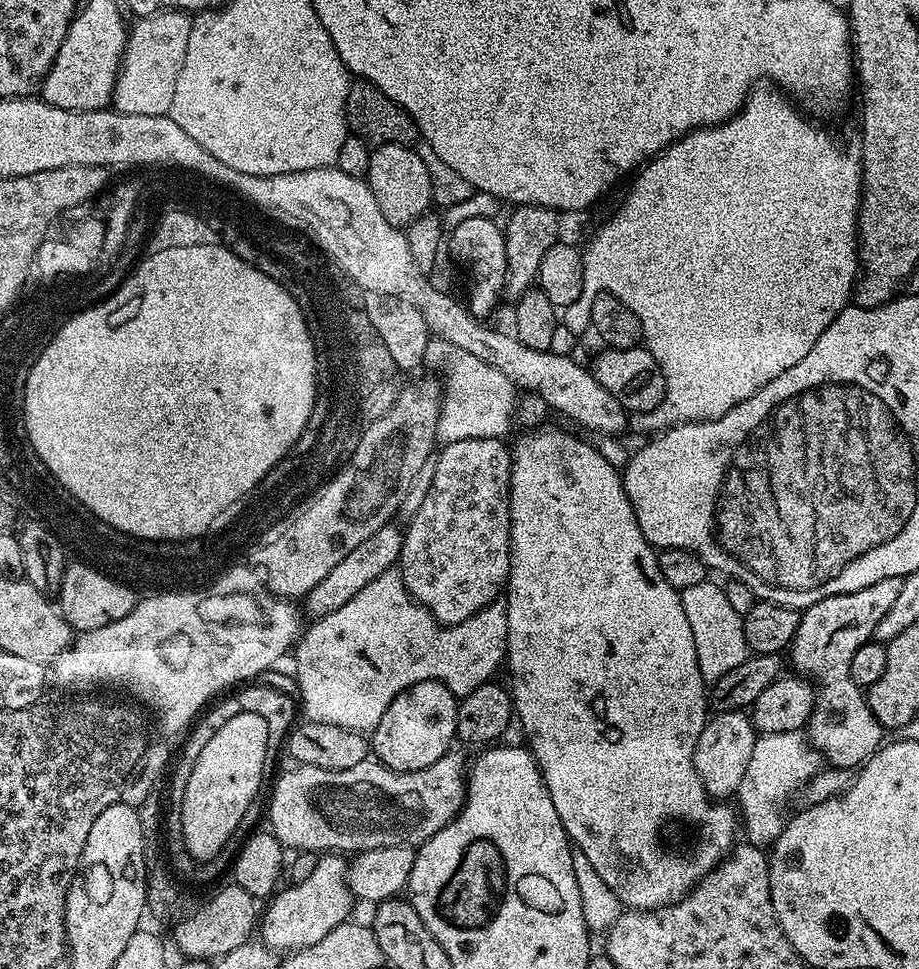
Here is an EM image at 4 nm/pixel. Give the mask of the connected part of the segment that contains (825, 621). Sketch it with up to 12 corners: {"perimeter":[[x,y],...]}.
{"perimeter":[[903,576],[803,609],[790,645],[816,687],[807,739],[859,769],[886,730],[850,678]]}

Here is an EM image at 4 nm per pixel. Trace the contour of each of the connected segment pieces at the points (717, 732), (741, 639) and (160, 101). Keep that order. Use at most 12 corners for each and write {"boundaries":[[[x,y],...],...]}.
{"boundaries":[[[747,711],[716,712],[694,762],[713,798],[741,791],[758,731]],[[723,587],[680,593],[706,682],[742,666],[744,618]],[[193,17],[135,22],[112,104],[169,115]]]}

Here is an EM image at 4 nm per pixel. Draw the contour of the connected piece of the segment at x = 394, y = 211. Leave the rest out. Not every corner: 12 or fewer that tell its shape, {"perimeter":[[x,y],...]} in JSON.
{"perimeter":[[378,144],[366,177],[386,222],[433,207],[430,174],[407,144]]}

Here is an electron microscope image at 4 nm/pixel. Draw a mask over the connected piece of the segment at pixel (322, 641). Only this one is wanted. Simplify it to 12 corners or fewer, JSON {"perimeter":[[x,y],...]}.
{"perimeter":[[399,567],[294,648],[308,720],[371,734],[436,680],[506,660],[508,605],[440,624]]}

